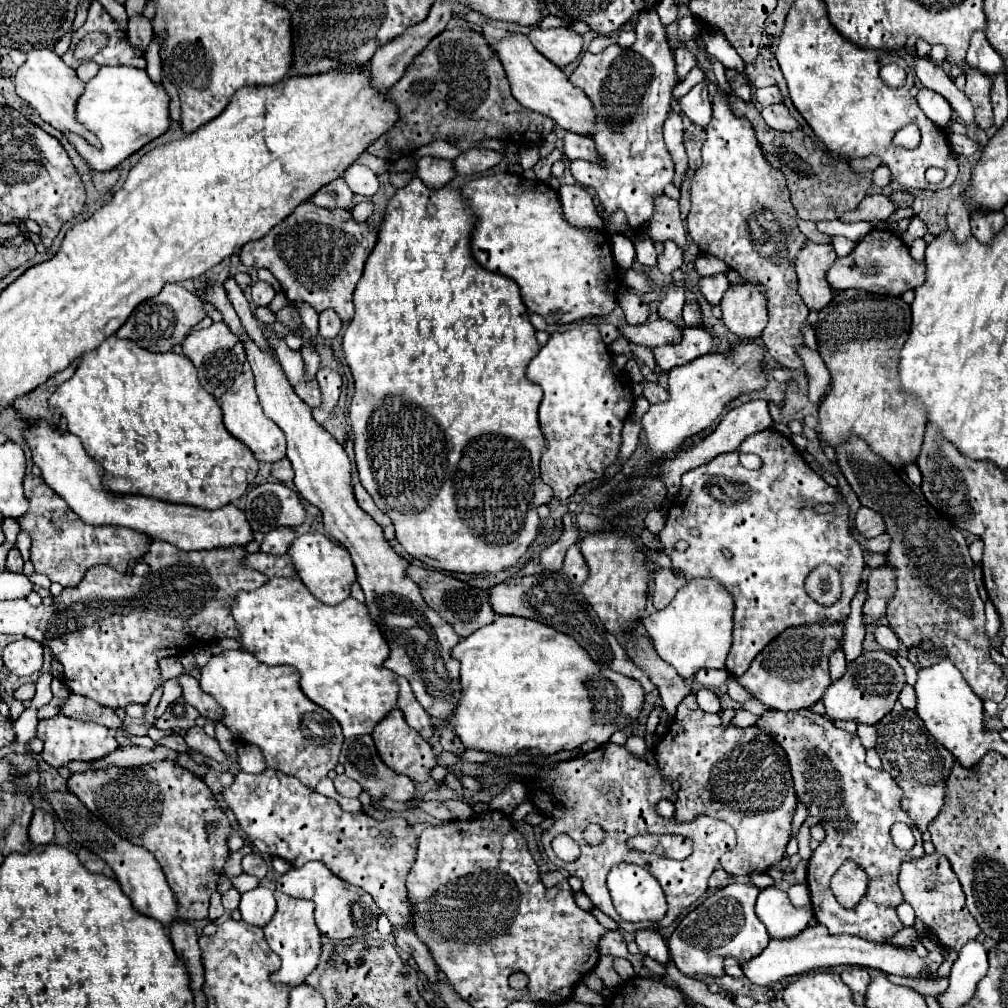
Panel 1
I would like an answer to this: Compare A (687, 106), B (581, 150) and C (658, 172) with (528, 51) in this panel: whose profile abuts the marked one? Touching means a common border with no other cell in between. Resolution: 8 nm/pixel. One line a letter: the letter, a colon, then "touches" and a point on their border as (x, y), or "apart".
A: apart
B: touches (578, 133)
C: touches (589, 100)

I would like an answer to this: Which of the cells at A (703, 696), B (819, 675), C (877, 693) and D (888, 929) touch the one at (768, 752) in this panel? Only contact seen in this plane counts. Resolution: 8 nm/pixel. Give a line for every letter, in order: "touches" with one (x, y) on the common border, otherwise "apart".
A: touches (701, 707)
B: apart
C: apart
D: touches (785, 754)

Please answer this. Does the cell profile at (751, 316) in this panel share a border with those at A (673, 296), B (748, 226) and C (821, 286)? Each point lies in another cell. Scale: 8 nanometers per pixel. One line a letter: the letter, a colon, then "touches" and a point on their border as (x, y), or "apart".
A: apart
B: touches (766, 301)
C: apart

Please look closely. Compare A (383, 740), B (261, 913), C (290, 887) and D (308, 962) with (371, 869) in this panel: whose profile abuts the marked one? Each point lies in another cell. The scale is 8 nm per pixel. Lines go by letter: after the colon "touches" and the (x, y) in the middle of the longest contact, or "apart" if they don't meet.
A: apart
B: apart
C: touches (343, 880)
D: apart

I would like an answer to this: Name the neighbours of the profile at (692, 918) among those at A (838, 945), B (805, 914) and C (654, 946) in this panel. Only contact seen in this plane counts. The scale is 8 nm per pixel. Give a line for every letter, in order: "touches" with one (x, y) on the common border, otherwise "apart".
A: touches (757, 955)
B: touches (759, 918)
C: touches (668, 951)

